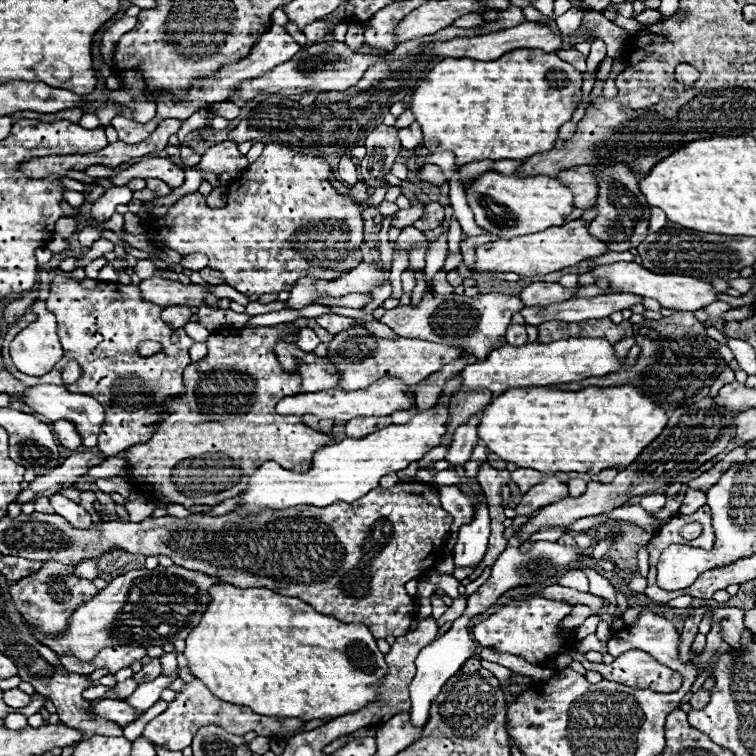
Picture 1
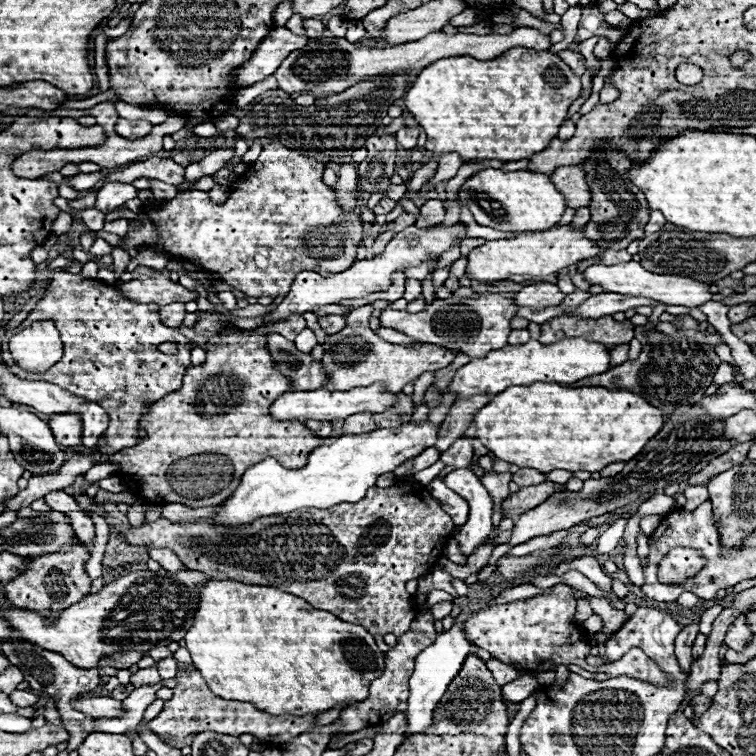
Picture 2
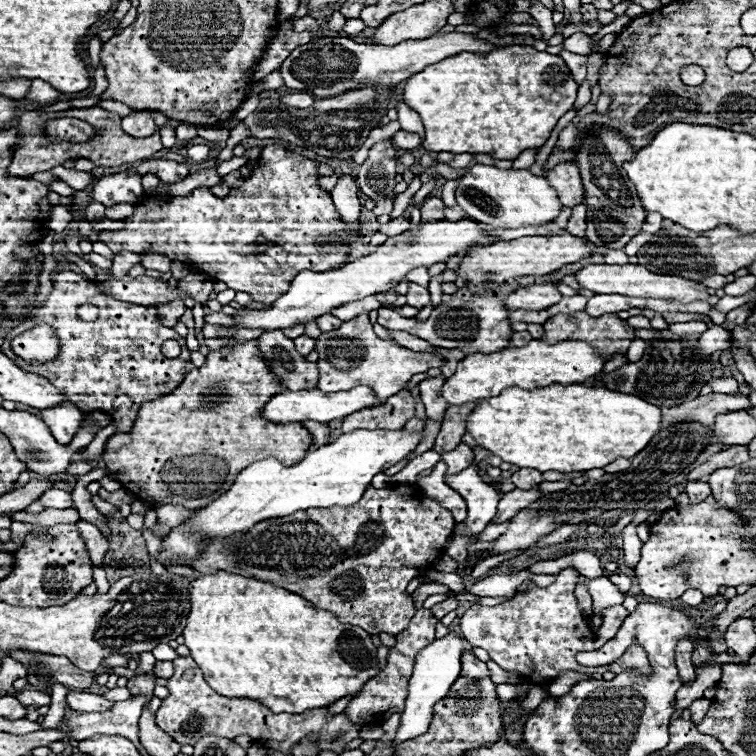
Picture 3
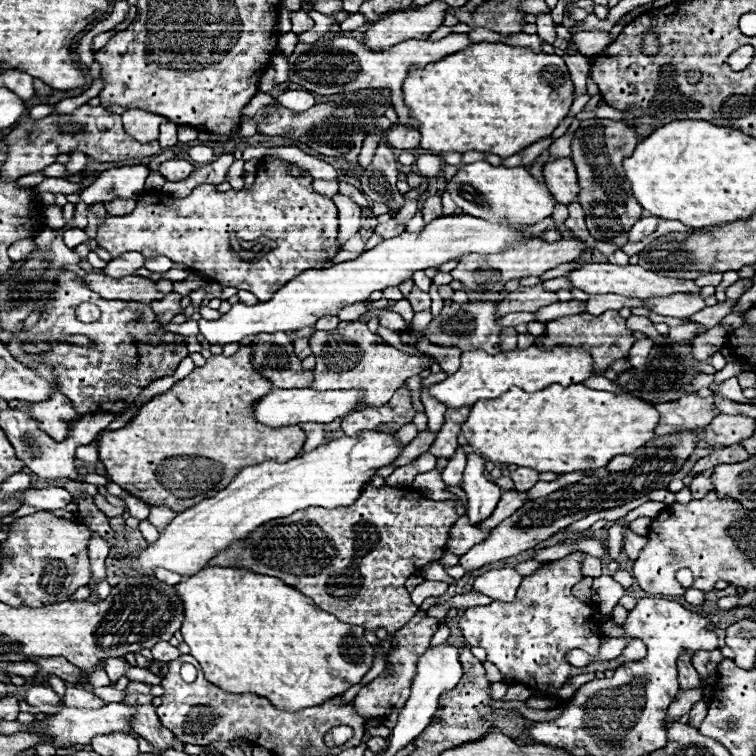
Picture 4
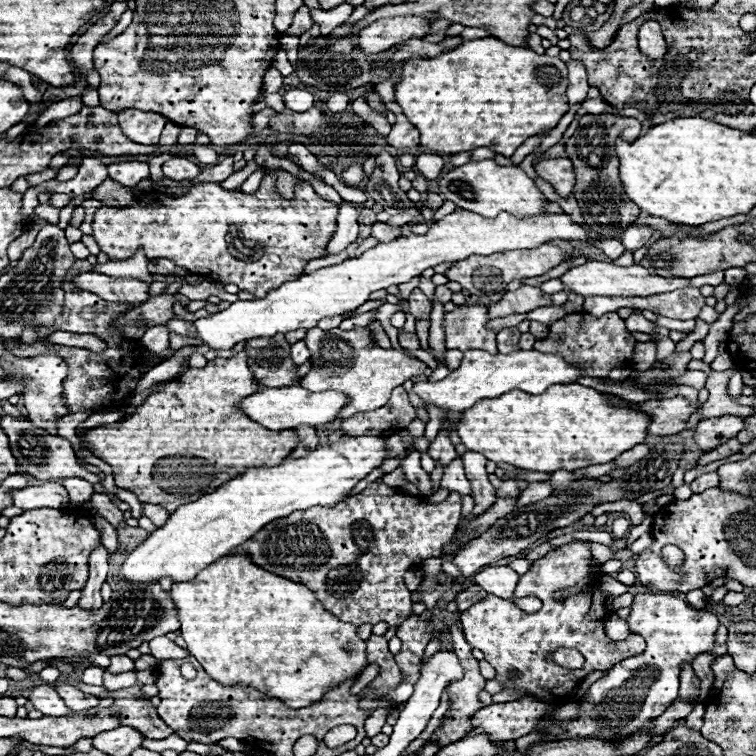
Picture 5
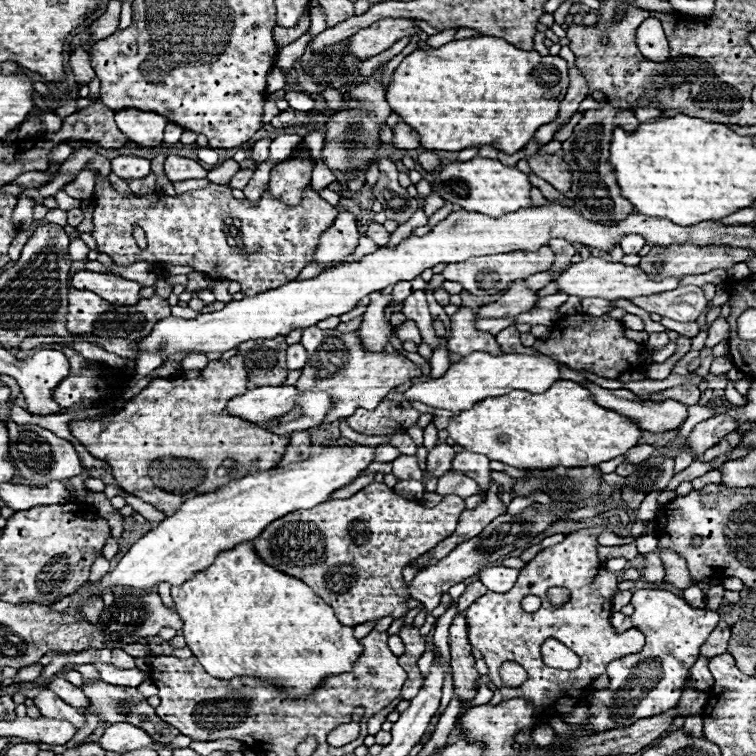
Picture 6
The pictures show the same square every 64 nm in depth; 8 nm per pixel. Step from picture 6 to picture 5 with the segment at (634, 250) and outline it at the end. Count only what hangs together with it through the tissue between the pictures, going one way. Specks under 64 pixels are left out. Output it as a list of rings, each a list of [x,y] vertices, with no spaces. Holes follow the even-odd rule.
[[[630,226],[630,228],[626,228],[626,232],[624,232],[624,236],[622,236],[622,244],[624,244],[626,250],[634,252],[634,250],[642,248],[650,236],[652,236],[652,234],[648,234],[648,226],[644,226],[644,228]]]

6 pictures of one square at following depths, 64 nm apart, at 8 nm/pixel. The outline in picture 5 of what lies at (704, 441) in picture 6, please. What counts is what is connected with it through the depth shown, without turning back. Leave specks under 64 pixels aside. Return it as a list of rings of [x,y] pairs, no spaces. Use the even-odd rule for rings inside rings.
[[[720,416],[720,418],[710,418],[702,420],[696,424],[696,444],[708,452],[714,450],[716,446],[732,440],[738,436],[738,432],[744,430],[744,418],[740,416]]]

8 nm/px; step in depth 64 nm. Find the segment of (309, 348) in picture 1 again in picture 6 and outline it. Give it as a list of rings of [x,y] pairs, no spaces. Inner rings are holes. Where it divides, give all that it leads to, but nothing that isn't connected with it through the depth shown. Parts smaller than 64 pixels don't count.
[[[292,344],[288,348],[288,370],[302,368],[306,364],[306,360],[308,360],[308,354],[306,354],[302,344]]]

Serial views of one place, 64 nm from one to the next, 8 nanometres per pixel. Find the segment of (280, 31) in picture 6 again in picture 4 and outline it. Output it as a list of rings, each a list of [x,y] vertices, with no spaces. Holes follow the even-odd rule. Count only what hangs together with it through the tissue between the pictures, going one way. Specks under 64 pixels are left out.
[[[304,10],[292,12],[290,18],[292,18],[292,32],[294,32],[294,34],[302,34],[302,32],[306,32],[306,30],[312,30],[312,26],[314,26],[314,20],[312,20],[312,18],[308,16],[308,12],[304,12]]]

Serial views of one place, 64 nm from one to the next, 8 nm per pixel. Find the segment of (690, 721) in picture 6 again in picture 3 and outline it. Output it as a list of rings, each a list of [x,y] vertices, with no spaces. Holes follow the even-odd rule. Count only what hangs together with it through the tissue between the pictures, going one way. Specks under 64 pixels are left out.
[[[698,698],[696,702],[692,702],[690,712],[692,712],[692,722],[694,722],[694,724],[700,724],[700,722],[702,722],[702,718],[704,718],[704,714],[708,712],[710,704],[712,704],[712,700],[708,700],[708,698]]]

